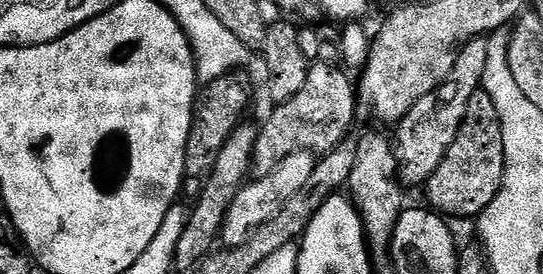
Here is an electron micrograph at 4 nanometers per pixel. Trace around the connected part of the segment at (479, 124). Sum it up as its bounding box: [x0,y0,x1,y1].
[423,90,505,220]

